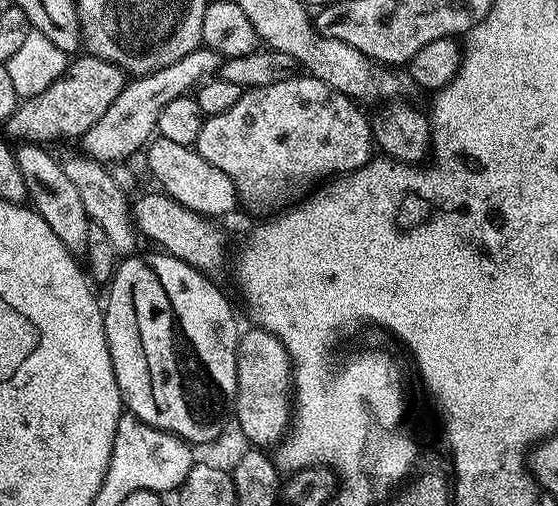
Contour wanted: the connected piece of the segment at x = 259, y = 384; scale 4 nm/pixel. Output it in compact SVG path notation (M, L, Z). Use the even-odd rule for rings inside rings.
M252 326L252 331L244 330L237 345L237 397L235 398L234 422L239 423L243 435L255 449L271 449L283 443L293 419L293 364L285 345L273 333L262 327Z

